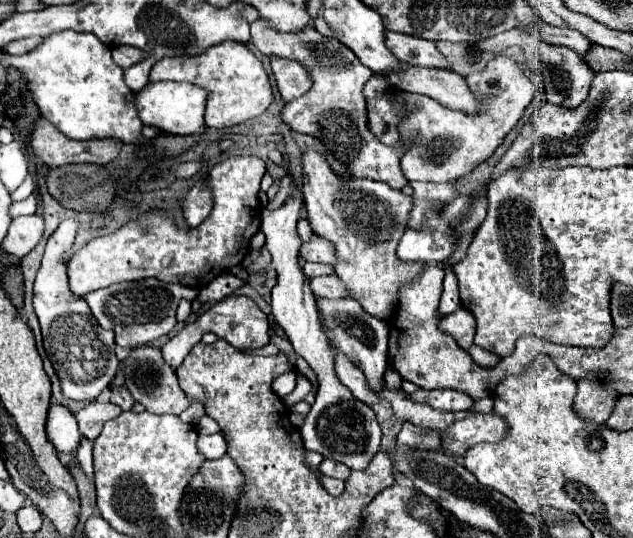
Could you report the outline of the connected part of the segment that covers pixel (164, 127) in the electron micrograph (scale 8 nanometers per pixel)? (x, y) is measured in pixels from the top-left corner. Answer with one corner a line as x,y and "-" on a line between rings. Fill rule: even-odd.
148,83
142,91
136,93
134,105
138,111
138,117
144,125
152,125
164,133
172,135
200,135
206,133
204,123
204,107
206,107
206,91
198,89
194,85
182,85
182,83

